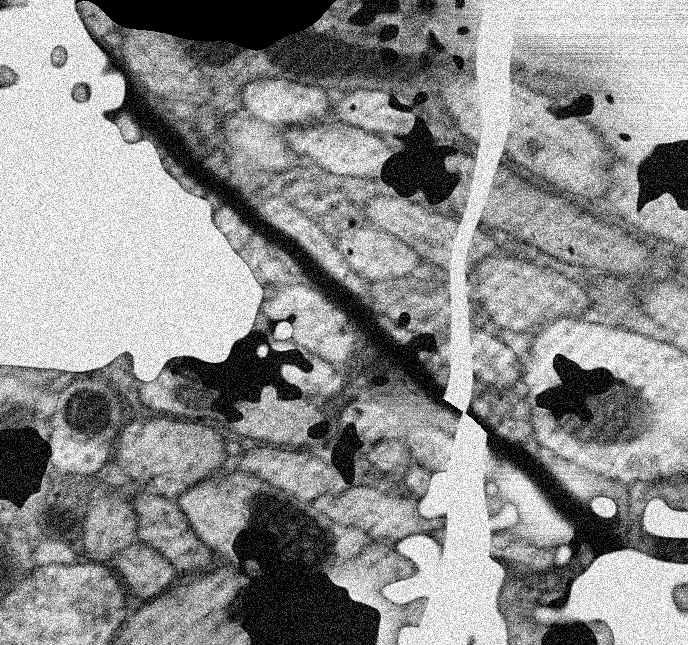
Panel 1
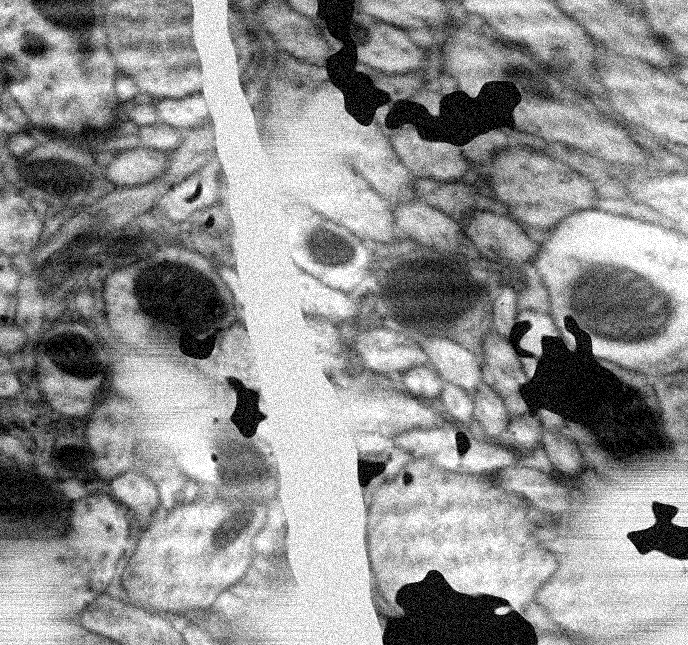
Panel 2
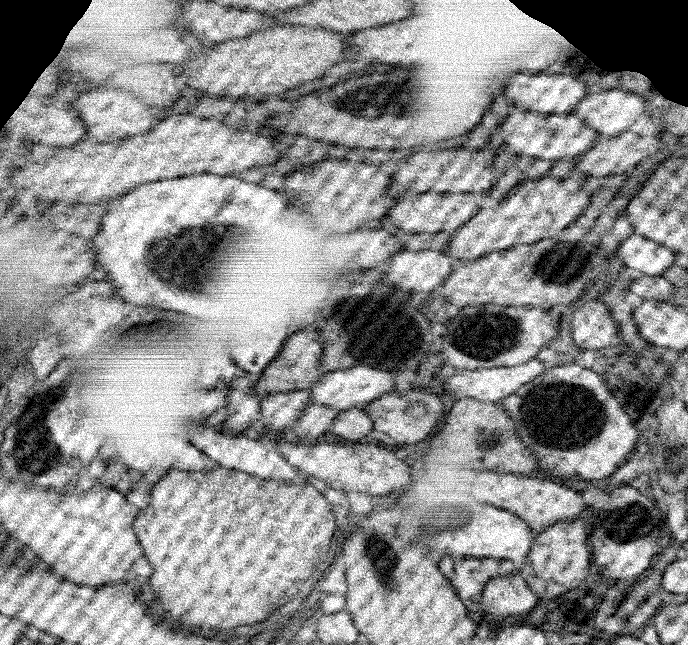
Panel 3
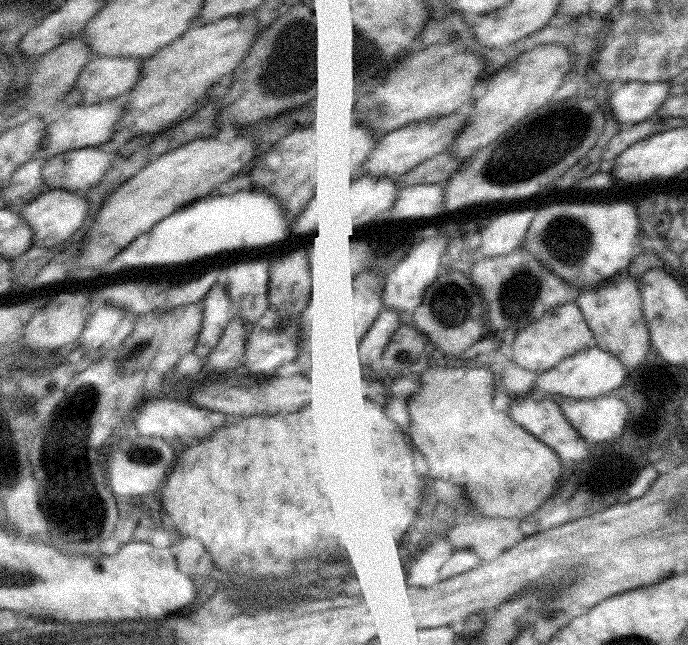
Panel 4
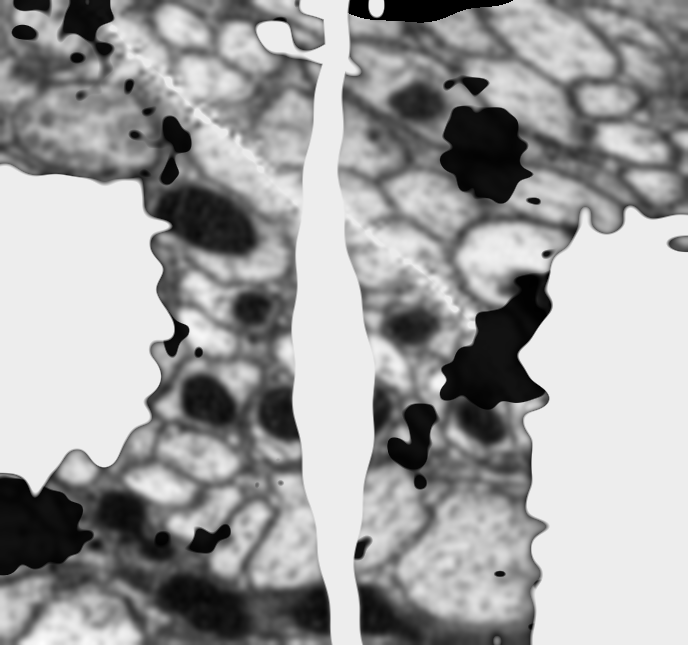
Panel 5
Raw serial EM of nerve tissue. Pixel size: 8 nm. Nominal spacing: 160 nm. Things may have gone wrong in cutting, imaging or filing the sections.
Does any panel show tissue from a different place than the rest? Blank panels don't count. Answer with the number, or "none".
none

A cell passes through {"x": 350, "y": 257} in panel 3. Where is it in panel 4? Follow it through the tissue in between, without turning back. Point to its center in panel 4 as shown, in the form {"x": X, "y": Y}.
{"x": 362, "y": 201}

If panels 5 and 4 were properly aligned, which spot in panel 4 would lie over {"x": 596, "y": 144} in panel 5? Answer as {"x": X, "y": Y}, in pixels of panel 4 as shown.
{"x": 157, "y": 109}

